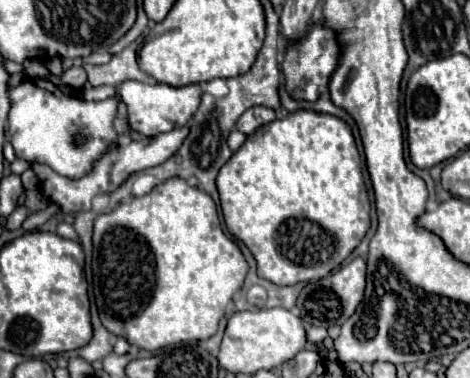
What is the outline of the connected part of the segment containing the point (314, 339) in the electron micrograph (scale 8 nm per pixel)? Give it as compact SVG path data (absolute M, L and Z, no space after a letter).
M309 326L307 328L307 342L311 346L319 346L327 336L327 330L325 328L315 328L315 326Z

